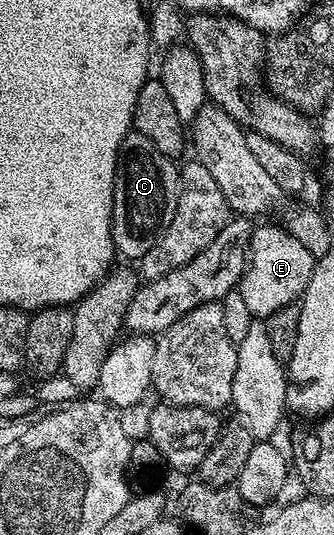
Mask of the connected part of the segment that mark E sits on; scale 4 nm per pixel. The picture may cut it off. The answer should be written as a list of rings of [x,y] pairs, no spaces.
[[[265,224],[254,227],[249,243],[249,262],[241,275],[239,290],[254,318],[268,318],[275,310],[300,301],[311,282],[315,257],[289,233],[288,227]]]

